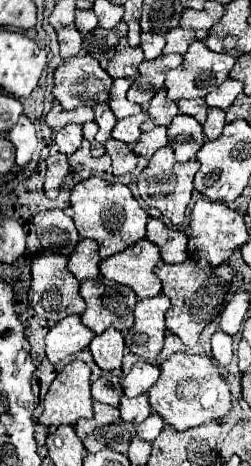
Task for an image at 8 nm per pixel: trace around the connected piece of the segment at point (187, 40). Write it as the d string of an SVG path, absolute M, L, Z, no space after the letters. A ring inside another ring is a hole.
M171 29L167 35L165 35L167 43L163 47L163 53L187 53L187 47L191 45L191 41L195 41L195 31L191 29Z

